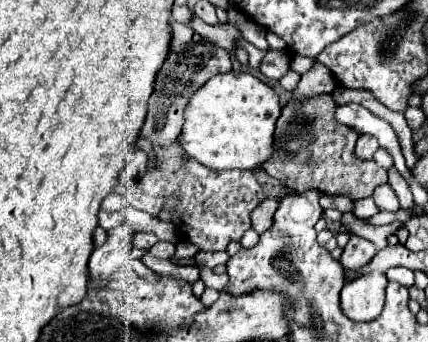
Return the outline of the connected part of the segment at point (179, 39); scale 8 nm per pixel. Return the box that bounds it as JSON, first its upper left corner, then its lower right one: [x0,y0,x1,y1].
[140,21,232,147]

